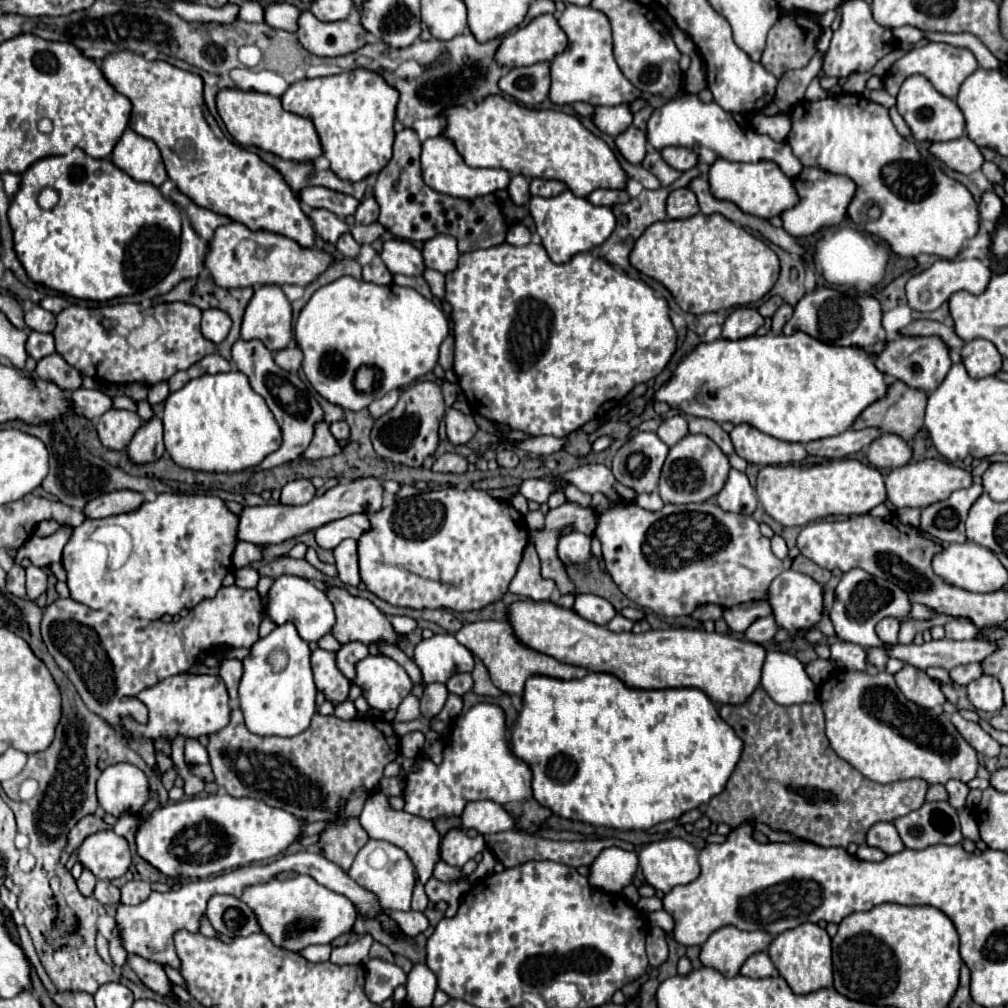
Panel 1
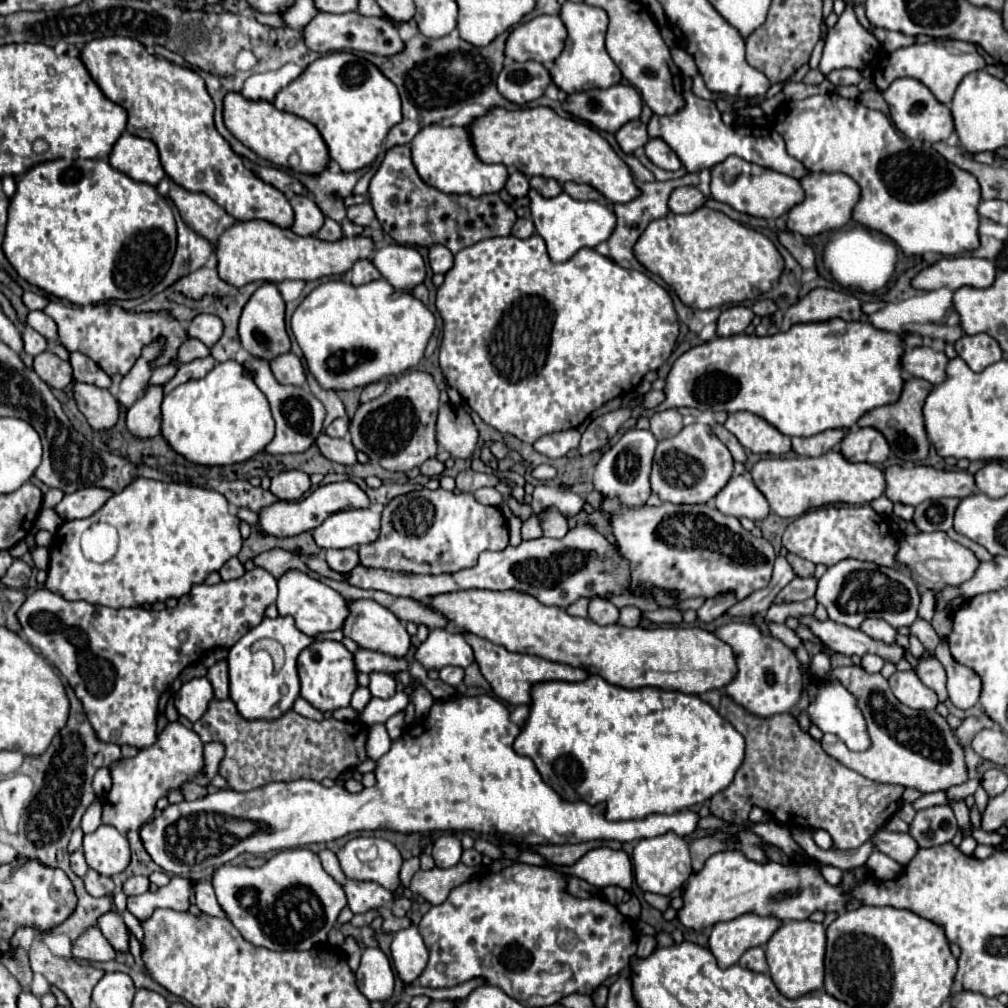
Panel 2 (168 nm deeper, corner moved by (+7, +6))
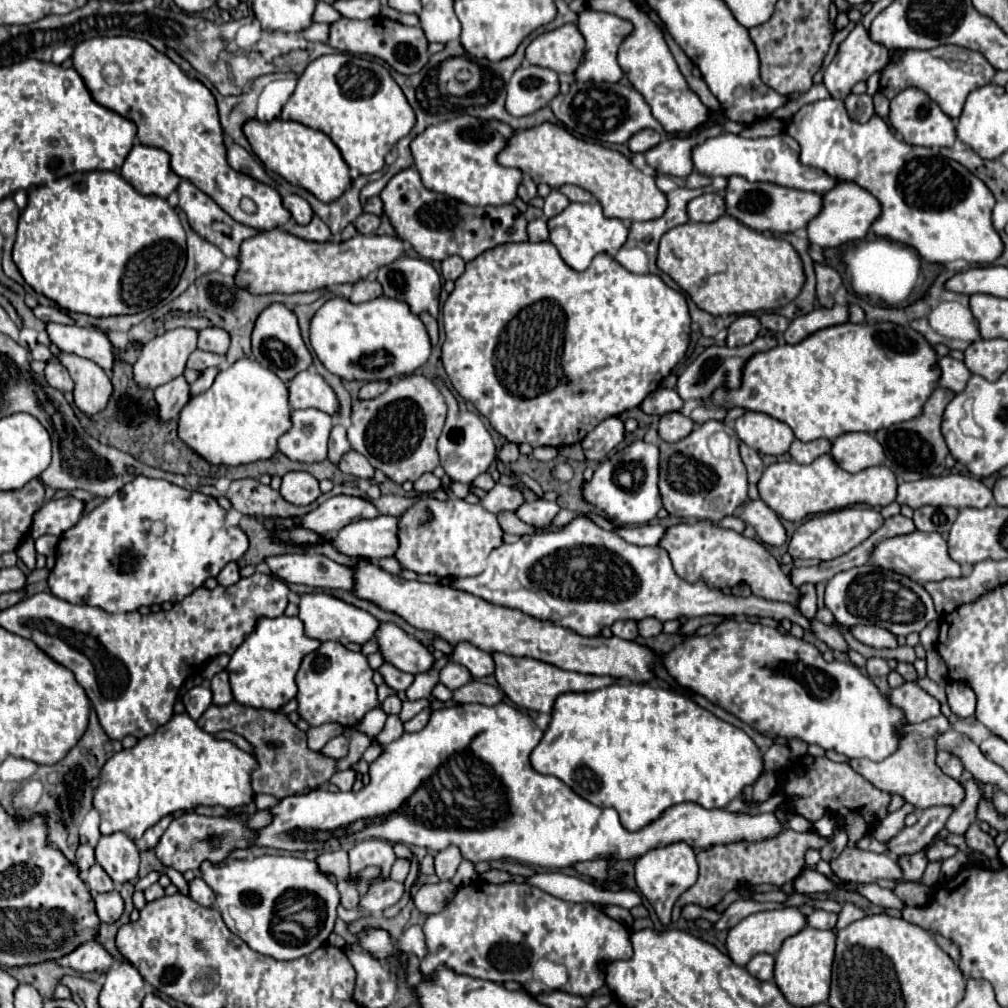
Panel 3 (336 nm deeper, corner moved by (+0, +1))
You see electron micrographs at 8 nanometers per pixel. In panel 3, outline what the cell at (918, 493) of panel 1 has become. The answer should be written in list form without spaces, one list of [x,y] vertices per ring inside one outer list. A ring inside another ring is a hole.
[[[951,472],[940,476],[931,476],[931,478],[921,478],[912,482],[901,482],[897,488],[897,502],[907,504],[913,510],[921,506],[953,506],[953,508],[985,508],[993,504],[993,494],[991,490],[977,478],[973,476]]]

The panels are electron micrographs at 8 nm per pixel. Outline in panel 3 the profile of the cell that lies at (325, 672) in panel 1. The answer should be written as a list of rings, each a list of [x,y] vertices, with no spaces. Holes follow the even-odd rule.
[[[323,642],[315,652],[303,658],[297,672],[297,702],[301,718],[311,726],[339,722],[341,726],[349,728],[357,724],[371,708],[379,706],[377,686],[371,678],[373,670],[361,652],[351,652],[339,642]]]

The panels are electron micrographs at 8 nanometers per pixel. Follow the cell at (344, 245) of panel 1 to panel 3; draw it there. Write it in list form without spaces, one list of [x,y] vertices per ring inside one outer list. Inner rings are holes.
[[[313,216],[313,220],[307,226],[293,224],[289,230],[293,234],[297,234],[297,236],[301,236],[305,240],[313,240],[313,242],[333,242],[335,240],[329,226],[319,216]]]

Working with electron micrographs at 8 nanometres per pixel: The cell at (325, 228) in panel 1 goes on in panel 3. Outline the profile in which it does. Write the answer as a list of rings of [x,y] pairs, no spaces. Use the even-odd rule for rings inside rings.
[[[297,194],[285,196],[285,198],[283,198],[283,206],[291,212],[291,216],[295,218],[295,222],[297,222],[297,224],[301,224],[301,226],[309,224],[309,222],[311,222],[311,218],[313,218],[313,210],[311,210],[309,202],[307,202],[305,198],[297,196]]]

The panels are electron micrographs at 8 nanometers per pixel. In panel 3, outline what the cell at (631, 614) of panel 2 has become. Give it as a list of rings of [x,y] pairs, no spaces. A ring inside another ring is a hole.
[[[643,618],[637,622],[637,628],[639,628],[639,636],[651,638],[651,636],[657,636],[661,632],[663,624],[657,622],[657,618]]]

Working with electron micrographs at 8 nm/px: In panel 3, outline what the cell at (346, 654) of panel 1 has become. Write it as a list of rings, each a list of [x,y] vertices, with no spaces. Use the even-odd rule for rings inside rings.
[[[383,664],[379,670],[377,670],[381,676],[383,676],[383,680],[385,680],[385,684],[389,686],[389,688],[393,688],[395,692],[401,692],[401,690],[407,690],[409,686],[411,686],[411,682],[413,682],[413,674],[407,674],[407,672],[401,672],[401,670],[397,670],[393,664]]]

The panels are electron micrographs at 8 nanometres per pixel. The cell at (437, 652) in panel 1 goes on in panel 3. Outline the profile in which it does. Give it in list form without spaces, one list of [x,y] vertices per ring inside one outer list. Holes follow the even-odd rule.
[[[457,642],[453,646],[453,652],[449,654],[449,660],[465,666],[473,678],[483,678],[483,676],[489,676],[493,674],[495,666],[493,666],[493,658],[491,654],[475,648],[473,644],[469,642]]]

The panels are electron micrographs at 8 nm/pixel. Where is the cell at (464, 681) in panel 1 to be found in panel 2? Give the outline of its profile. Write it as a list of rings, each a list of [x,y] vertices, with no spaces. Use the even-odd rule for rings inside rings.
[[[442,667],[440,669],[440,679],[450,687],[458,687],[464,679],[464,669],[462,667]]]

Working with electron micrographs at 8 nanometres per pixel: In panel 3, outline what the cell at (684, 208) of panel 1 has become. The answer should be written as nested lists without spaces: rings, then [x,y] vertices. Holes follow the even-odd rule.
[[[701,194],[687,204],[691,222],[713,222],[725,214],[725,200],[719,194]]]

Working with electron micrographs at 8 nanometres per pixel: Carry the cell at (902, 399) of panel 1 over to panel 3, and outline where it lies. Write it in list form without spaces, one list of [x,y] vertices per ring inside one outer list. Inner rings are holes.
[[[937,386],[933,390],[933,394],[927,398],[925,406],[923,406],[923,412],[913,418],[913,420],[907,420],[907,422],[899,422],[899,424],[893,424],[889,428],[883,428],[879,432],[875,432],[875,438],[881,442],[883,450],[885,450],[885,466],[891,468],[895,474],[897,474],[897,480],[905,480],[907,472],[915,472],[915,474],[921,474],[921,476],[931,476],[933,470],[945,460],[945,456],[949,454],[949,448],[945,446],[945,440],[941,436],[941,414],[945,410],[945,406],[953,400],[953,392],[951,390],[945,390],[941,386]]]

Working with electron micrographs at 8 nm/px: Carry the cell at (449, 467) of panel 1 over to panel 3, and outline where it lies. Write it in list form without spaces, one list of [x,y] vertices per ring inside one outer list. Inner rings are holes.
[[[433,472],[423,474],[423,476],[415,482],[415,490],[417,490],[417,492],[433,492],[433,490],[437,490],[439,486],[441,486],[441,480],[439,480]]]

